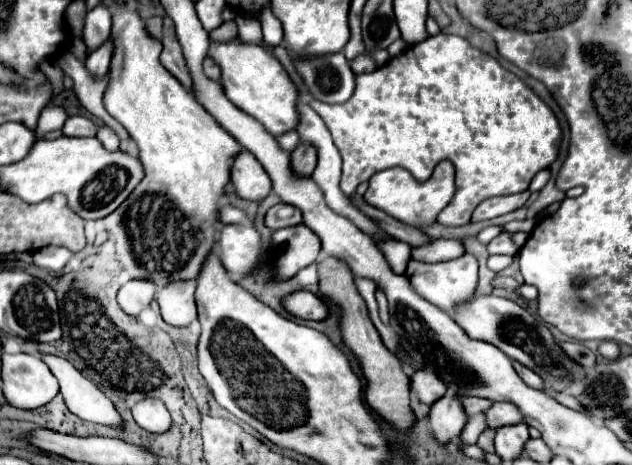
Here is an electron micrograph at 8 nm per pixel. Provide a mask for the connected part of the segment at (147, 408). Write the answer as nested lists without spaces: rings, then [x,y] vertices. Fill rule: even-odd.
[[[146,397],[142,401],[138,401],[132,407],[132,415],[134,421],[152,433],[164,433],[170,427],[170,413],[166,409],[166,405],[160,399],[154,397]]]

